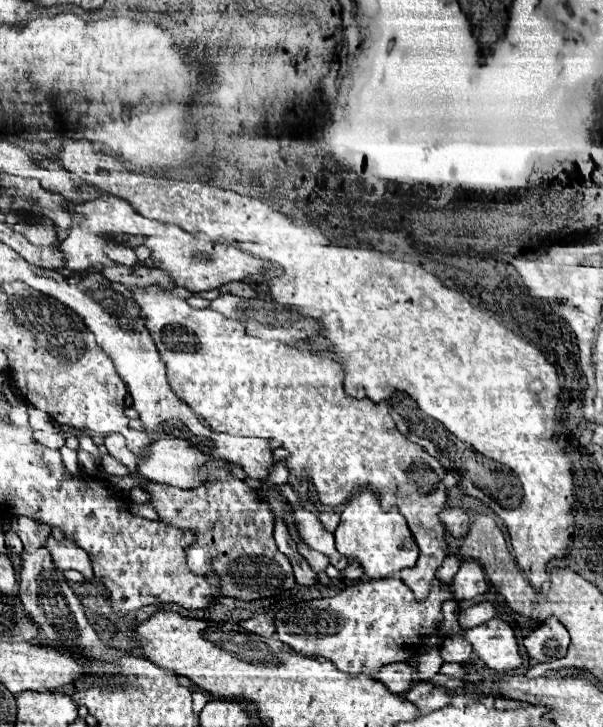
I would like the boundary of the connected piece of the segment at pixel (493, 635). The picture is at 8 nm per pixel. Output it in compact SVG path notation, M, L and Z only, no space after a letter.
M499 618L465 630L465 638L471 642L475 656L495 672L509 672L523 664L513 628Z

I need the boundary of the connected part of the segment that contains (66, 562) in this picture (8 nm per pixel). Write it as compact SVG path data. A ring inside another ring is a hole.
M53 536L47 540L47 548L51 552L51 558L53 558L53 564L59 568L59 570L67 570L67 568L73 568L73 570L79 570L85 580L93 580L93 568L91 568L91 562L89 562L89 556L87 552L77 546L75 542L71 540L63 540L63 542L57 542Z

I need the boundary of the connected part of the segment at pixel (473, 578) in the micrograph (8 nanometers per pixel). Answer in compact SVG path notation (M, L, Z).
M463 560L459 572L453 578L451 588L455 600L465 600L465 598L475 598L479 594L485 594L489 590L489 584L485 580L481 566L475 560Z

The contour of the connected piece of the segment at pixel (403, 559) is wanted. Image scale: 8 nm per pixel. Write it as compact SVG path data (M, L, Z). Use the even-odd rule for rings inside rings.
M365 490L347 502L345 510L341 512L341 524L335 530L335 544L343 556L357 560L365 574L375 580L393 576L403 568L413 568L419 556L419 548L409 532L405 518L399 514L399 510L383 512L379 498L371 490Z

